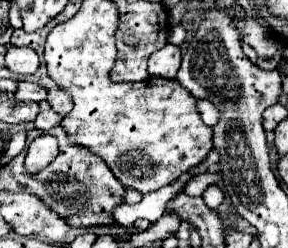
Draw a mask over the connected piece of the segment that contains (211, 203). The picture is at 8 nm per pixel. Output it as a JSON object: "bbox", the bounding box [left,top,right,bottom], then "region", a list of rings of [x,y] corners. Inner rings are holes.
{"bbox":[202,186,224,210],"region":[[[208,186],[206,192],[202,194],[202,200],[204,200],[204,204],[210,210],[216,210],[222,204],[222,200],[224,200],[224,192],[218,186]]]}

